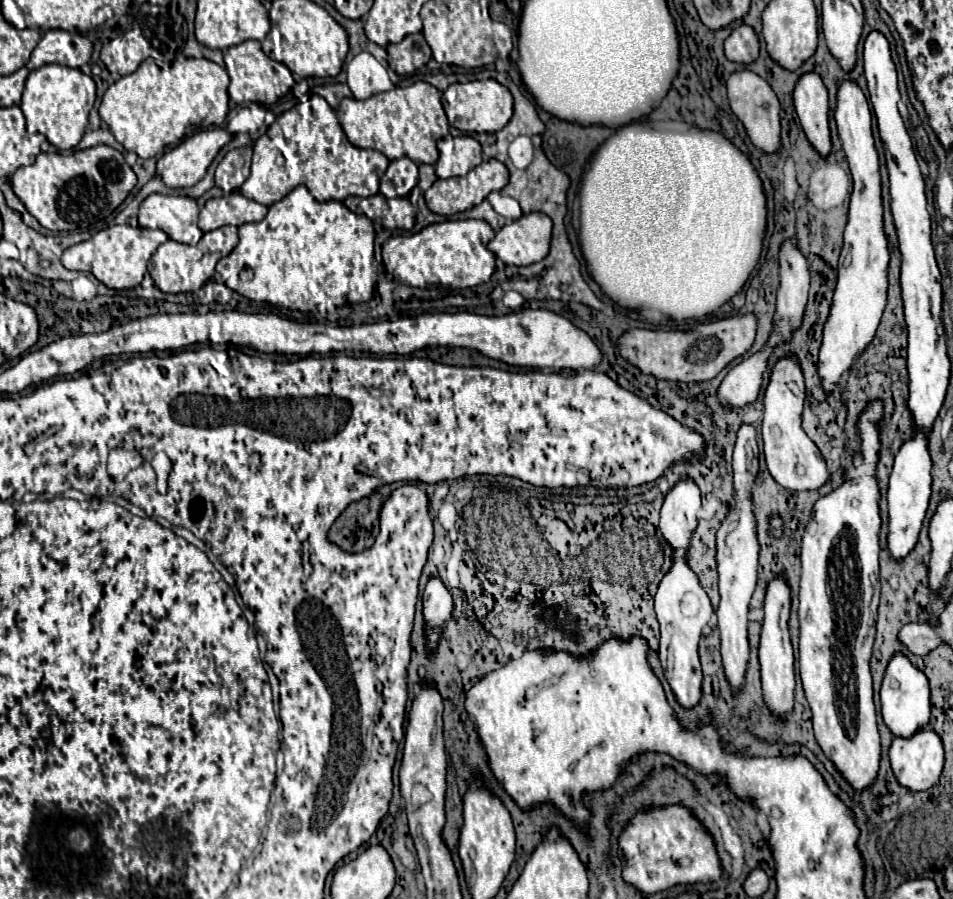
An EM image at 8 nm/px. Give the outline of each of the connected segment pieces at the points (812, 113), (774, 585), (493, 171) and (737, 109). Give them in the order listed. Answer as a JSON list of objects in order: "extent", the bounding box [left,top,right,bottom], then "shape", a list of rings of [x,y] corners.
[{"extent":[794,73,832,157],"shape":[[[816,73],[800,77],[794,91],[794,105],[802,129],[820,157],[828,157],[832,151],[830,123],[828,123],[828,91]]]},{"extent":[760,575,794,715],"shape":[[[776,575],[768,587],[764,597],[764,625],[760,633],[760,665],[762,665],[762,689],[764,701],[770,711],[778,715],[790,713],[794,705],[794,653],[788,633],[790,619],[790,585],[784,581],[784,575]]]},{"extent":[424,159,508,215],"shape":[[[488,159],[488,161],[482,161],[478,167],[474,167],[464,177],[436,179],[434,185],[428,191],[424,191],[424,199],[426,199],[426,205],[430,211],[434,211],[438,215],[456,215],[460,211],[466,211],[466,209],[482,203],[488,193],[500,191],[506,183],[508,183],[508,169],[504,167],[504,163],[500,163],[498,159]]]},{"extent":[726,69,782,153],"shape":[[[750,69],[732,73],[726,87],[728,87],[730,107],[732,107],[734,115],[744,123],[750,141],[764,153],[780,151],[782,149],[782,141],[780,141],[780,103],[778,103],[776,93],[772,91],[772,87],[762,77],[752,73]]]}]

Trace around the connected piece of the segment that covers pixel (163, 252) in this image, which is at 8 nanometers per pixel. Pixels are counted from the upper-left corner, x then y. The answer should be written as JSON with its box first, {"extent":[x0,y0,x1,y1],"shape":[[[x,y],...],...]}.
{"extent":[148,225,238,293],"shape":[[[230,225],[204,233],[198,245],[184,245],[184,243],[168,239],[152,255],[152,259],[148,263],[148,274],[154,279],[156,287],[164,293],[196,291],[214,275],[216,263],[222,257],[226,257],[236,247],[236,243],[238,243],[238,228],[230,227]]]}

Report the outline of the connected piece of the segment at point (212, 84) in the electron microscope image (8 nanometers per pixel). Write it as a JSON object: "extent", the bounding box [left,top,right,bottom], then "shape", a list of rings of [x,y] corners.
{"extent":[100,55,230,159],"shape":[[[177,55],[168,69],[161,69],[148,58],[134,73],[120,77],[106,89],[100,117],[126,151],[148,159],[162,153],[164,147],[176,145],[191,131],[222,125],[230,110],[228,83],[226,69],[208,59]]]}

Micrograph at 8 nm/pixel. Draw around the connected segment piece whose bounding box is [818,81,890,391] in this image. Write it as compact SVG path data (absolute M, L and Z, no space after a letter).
M842 81L838 87L838 105L836 105L836 125L842 139L844 153L848 157L854 189L850 195L848 223L844 231L844 247L840 253L838 265L838 285L834 291L834 301L830 317L824 327L824 341L820 347L820 365L818 373L822 387L834 391L840 377L850 371L854 355L860 355L866 345L872 341L876 327L880 323L886 291L888 291L888 239L884 233L882 221L882 185L878 169L878 153L870 129L870 109L862 89L852 81Z

